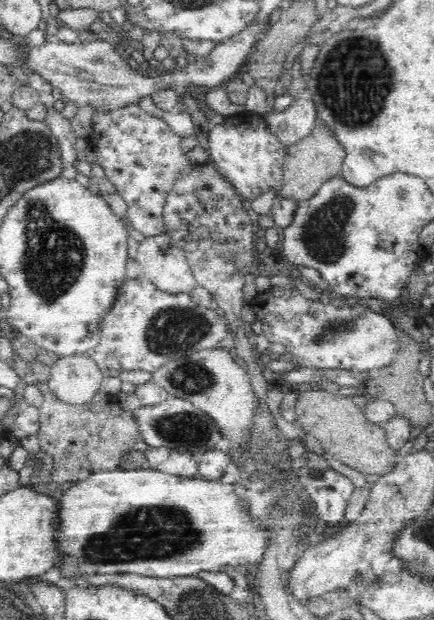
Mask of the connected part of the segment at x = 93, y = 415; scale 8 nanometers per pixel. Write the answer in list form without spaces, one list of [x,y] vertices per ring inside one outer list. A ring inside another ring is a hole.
[[[102,390],[86,404],[67,404],[58,399],[54,392],[46,392],[39,407],[40,433],[37,435],[40,448],[53,457],[50,480],[77,483],[92,474],[118,469],[126,452],[132,451],[141,440],[141,429],[136,415],[124,410],[118,396]]]

